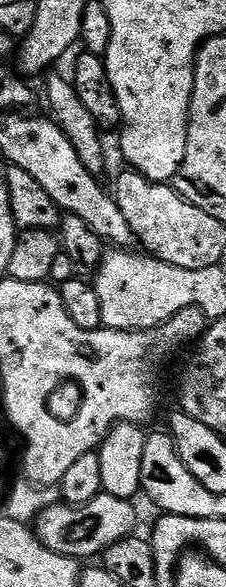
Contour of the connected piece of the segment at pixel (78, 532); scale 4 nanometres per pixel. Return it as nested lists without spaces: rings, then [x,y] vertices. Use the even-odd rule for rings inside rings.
[[[101,492],[84,506],[54,504],[38,518],[36,535],[38,541],[48,550],[85,562],[89,556],[101,557],[109,548],[113,548],[116,542],[135,535],[137,528],[134,527],[138,524],[138,512],[134,506],[131,501],[109,496],[107,492]]]

